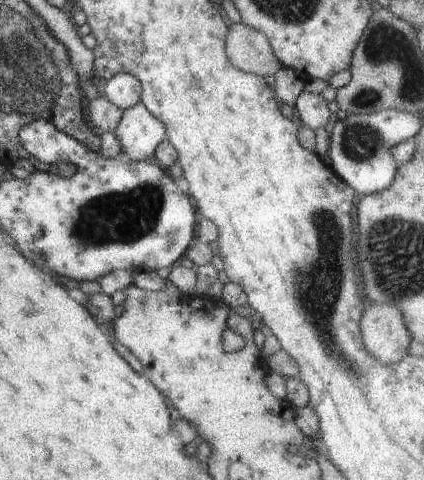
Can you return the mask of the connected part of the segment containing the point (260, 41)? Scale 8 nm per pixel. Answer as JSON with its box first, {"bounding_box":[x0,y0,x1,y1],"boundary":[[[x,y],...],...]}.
{"bounding_box":[228,23,283,76],"boundary":[[[230,23],[228,29],[228,58],[244,72],[272,76],[283,64],[276,58],[263,32],[244,23]]]}

